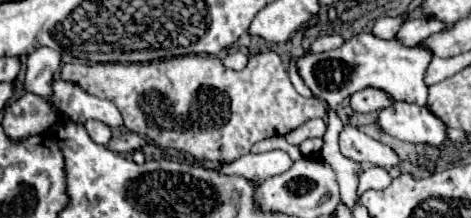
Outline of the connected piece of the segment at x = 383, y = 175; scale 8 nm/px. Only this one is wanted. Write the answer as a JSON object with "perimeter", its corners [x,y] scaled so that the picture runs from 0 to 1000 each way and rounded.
{"perimeter":[[[790,761],[773,775],[760,826],[758,917],[769,899],[769,881],[824,862],[828,835],[832,835],[832,817],[824,807],[824,789],[805,761]]]}

